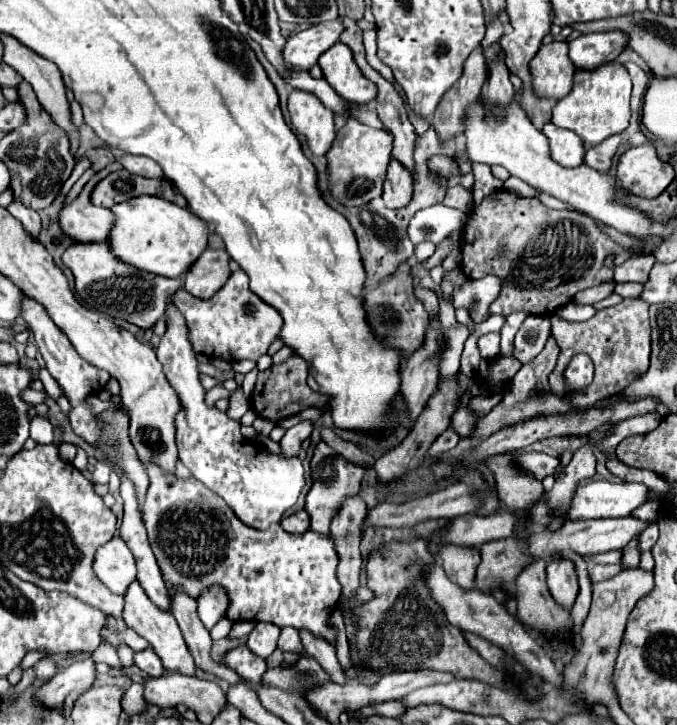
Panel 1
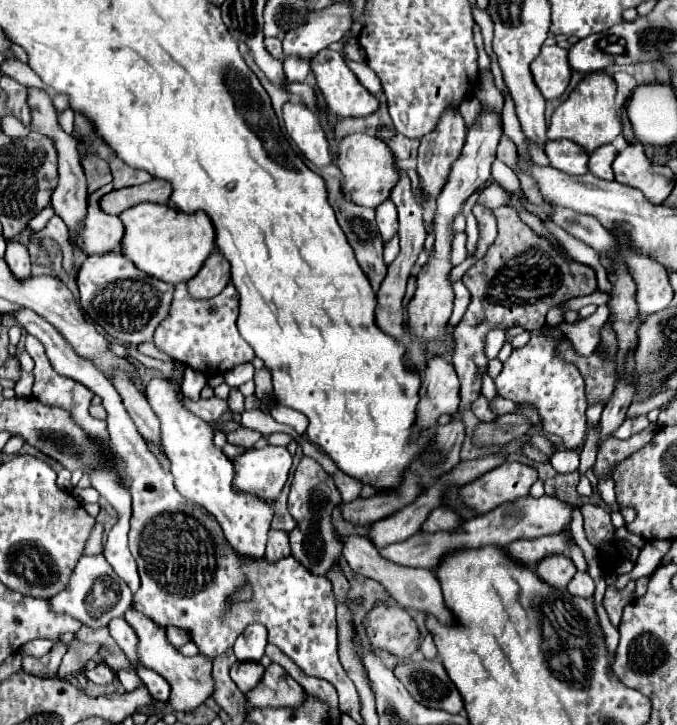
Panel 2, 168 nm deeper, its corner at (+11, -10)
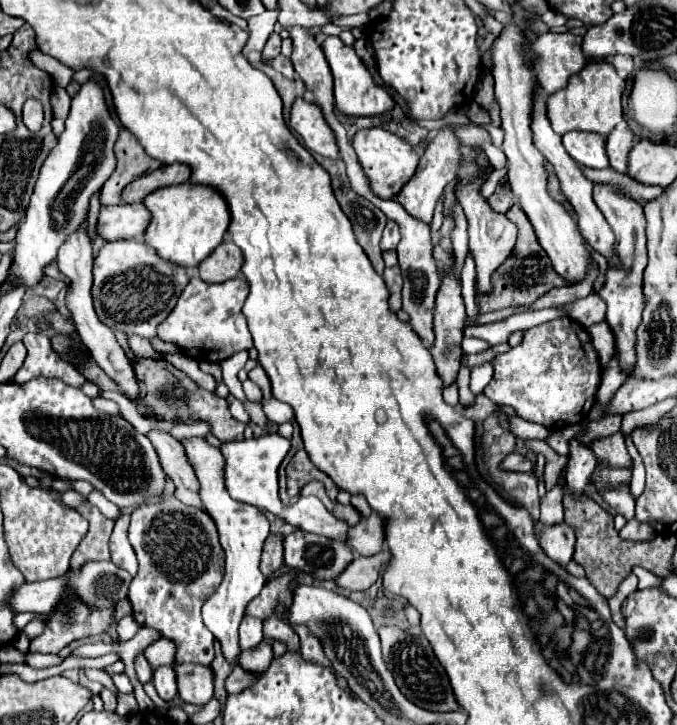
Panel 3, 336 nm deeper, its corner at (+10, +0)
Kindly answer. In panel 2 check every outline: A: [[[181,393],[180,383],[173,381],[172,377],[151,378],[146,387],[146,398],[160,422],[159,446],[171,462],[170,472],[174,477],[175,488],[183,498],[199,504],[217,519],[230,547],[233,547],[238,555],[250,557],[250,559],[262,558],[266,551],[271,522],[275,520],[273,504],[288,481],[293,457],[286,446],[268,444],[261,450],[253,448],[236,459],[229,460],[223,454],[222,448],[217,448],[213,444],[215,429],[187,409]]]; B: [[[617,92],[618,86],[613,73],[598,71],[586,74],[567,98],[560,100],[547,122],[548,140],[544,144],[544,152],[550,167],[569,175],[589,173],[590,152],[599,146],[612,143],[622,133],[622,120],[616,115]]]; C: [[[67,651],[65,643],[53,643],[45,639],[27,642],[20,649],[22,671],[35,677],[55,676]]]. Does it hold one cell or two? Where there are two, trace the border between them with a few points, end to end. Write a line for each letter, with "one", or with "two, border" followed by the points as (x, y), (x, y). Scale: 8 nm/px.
A: two, border (232, 460), (232, 485), (237, 490), (255, 494), (259, 498), (273, 503)
B: two, border (548, 140), (565, 138), (574, 141), (589, 154)
C: two, border (54, 643), (48, 652), (43, 655), (22, 656)

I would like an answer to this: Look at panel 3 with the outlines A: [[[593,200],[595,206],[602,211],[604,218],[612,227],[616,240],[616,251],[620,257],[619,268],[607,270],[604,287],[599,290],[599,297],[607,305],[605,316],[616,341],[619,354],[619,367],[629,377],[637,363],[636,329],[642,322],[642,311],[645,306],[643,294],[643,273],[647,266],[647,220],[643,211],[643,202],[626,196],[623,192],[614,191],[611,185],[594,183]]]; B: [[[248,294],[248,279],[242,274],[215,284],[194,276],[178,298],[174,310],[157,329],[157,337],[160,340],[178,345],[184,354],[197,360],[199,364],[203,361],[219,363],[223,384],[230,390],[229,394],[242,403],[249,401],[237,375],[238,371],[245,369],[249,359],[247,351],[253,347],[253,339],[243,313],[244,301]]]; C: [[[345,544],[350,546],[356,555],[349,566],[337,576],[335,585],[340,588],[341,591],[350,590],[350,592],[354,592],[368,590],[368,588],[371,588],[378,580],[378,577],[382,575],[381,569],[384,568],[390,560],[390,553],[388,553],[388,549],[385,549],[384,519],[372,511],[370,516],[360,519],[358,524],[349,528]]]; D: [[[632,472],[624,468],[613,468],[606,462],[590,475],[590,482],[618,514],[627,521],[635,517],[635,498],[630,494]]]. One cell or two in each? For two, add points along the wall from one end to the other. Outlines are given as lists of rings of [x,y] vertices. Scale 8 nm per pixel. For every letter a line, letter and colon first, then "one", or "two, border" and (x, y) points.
A: one
B: two, border (246, 351), (237, 351), (219, 363)
C: two, border (384, 549), (370, 556), (356, 554)
D: two, border (628, 487), (625, 486), (600, 492)

